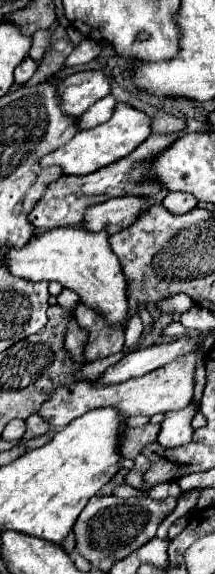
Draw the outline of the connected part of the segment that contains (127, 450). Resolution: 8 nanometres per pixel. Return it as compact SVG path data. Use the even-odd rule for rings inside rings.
M145 424L139 428L125 428L123 432L123 444L121 444L121 456L125 458L137 458L143 448L147 448L147 444L157 442L159 436L159 424Z

